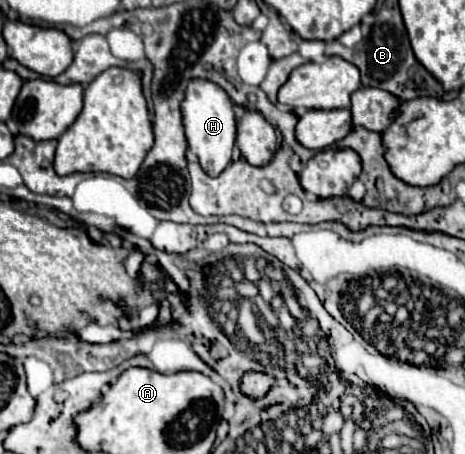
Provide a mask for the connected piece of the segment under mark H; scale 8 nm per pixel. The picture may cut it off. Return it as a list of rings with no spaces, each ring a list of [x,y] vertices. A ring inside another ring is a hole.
[[[192,80],[182,102],[182,114],[188,146],[198,156],[202,170],[208,176],[220,176],[224,168],[232,162],[232,150],[236,142],[236,118],[232,100],[216,84],[208,80]]]

